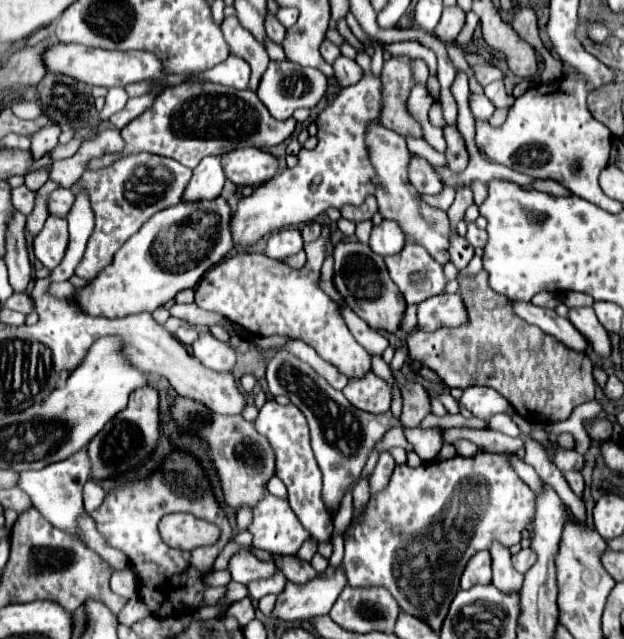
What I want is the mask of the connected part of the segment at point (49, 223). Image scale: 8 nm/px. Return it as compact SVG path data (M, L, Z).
M50 215L46 219L44 229L34 239L34 255L38 261L44 263L44 267L54 269L60 265L68 245L68 223L66 219L58 219Z

